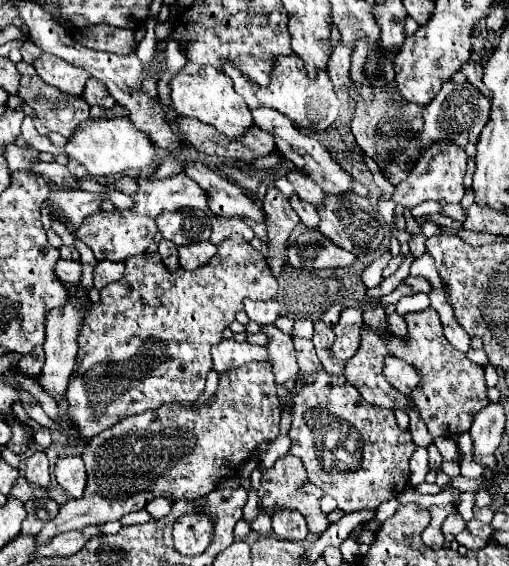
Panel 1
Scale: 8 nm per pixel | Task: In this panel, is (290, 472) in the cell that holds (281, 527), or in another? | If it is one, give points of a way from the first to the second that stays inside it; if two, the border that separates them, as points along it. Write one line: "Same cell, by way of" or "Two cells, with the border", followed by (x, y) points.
Two cells, with the border (270, 515), (273, 514), (274, 510), (282, 509), (284, 506), (289, 509), (296, 509), (298, 512), (303, 513), (310, 536)

